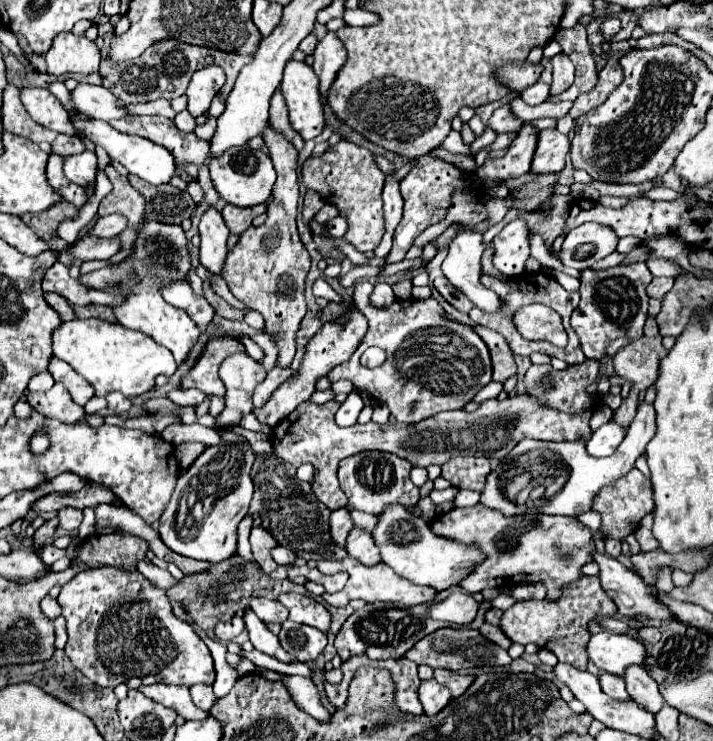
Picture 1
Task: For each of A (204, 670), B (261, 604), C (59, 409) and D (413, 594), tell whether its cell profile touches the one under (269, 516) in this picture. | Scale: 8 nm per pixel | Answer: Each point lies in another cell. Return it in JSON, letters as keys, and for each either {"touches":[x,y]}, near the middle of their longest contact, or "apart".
{"A":"apart","B":"apart","C":"apart","D":{"touches":[332,558]}}

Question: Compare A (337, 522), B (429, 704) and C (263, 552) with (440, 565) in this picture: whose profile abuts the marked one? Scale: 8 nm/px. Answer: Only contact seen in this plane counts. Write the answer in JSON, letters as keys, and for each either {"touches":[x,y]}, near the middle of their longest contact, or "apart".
{"A":"apart","B":"apart","C":"apart"}

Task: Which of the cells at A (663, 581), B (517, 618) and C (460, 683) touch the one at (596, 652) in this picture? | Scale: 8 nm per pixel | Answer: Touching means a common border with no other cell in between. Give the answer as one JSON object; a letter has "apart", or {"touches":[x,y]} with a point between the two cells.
{"A":"apart","B":{"touches":[586,646]},"C":"apart"}

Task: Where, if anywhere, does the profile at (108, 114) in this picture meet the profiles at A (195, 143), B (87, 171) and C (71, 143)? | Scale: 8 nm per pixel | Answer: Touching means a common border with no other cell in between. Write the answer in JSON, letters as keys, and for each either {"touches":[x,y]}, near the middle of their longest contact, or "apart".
{"A":{"touches":[119,118]},"B":"apart","C":"apart"}

